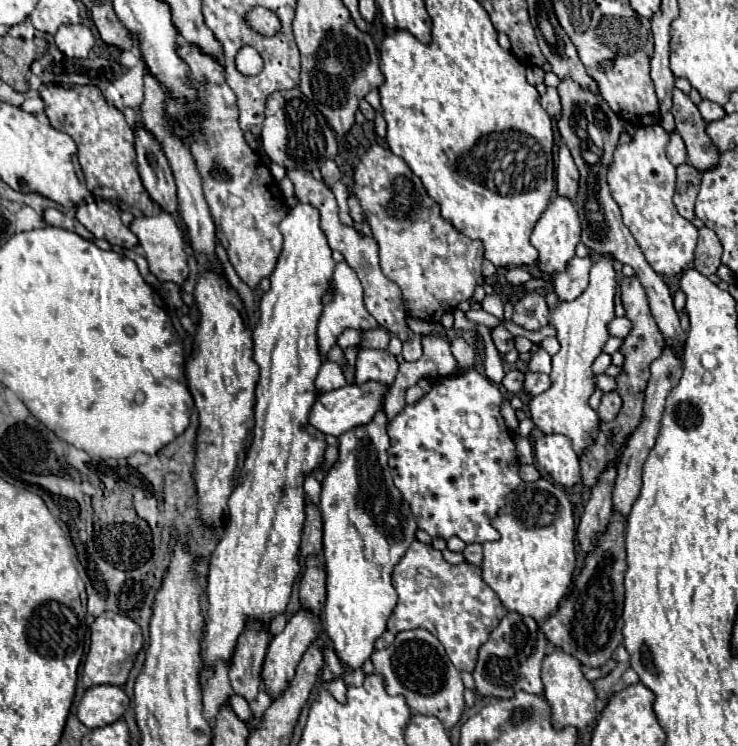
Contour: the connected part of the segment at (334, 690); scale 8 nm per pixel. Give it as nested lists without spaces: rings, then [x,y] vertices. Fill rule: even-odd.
[[[335,678],[335,680],[331,680],[331,684],[329,684],[329,690],[331,690],[331,694],[333,694],[333,698],[335,698],[335,700],[339,700],[339,702],[345,702],[345,692],[347,692],[347,686],[345,686],[345,682],[343,682],[341,678]]]

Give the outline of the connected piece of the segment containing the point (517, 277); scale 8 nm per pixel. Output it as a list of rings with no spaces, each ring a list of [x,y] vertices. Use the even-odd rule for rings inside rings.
[[[517,267],[510,268],[506,274],[506,282],[511,286],[517,286],[533,279],[532,275],[525,269]]]

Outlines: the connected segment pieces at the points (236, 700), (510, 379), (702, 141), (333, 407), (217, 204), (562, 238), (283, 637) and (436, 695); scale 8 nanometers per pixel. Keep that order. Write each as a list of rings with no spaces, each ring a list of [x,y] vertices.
[[[231,694],[229,700],[227,700],[227,704],[229,704],[229,708],[237,714],[237,718],[241,718],[241,720],[249,720],[249,718],[251,718],[249,702],[247,702],[243,696],[239,696],[239,694]]]
[[[509,370],[507,374],[505,374],[505,378],[503,378],[503,388],[507,390],[507,392],[511,392],[511,394],[519,394],[521,390],[523,390],[523,380],[525,380],[525,374],[523,372],[519,372],[519,370]]]
[[[675,90],[671,112],[675,116],[675,132],[681,134],[687,146],[689,164],[699,174],[705,174],[705,170],[713,170],[713,166],[717,166],[719,150],[711,142],[707,134],[707,122],[699,114],[697,106],[681,90]]]
[[[365,382],[361,386],[351,384],[351,386],[331,390],[331,392],[323,392],[317,396],[317,402],[309,412],[309,424],[323,434],[341,436],[351,428],[371,422],[375,412],[381,408],[381,400],[385,398],[385,394],[387,394],[387,388],[381,382]]]
[[[181,44],[179,54],[189,64],[191,82],[203,100],[201,116],[185,120],[185,126],[193,130],[191,154],[203,178],[203,192],[217,226],[217,240],[227,250],[237,276],[249,288],[257,288],[261,278],[271,276],[281,254],[283,236],[277,226],[287,214],[285,202],[271,172],[243,138],[237,124],[237,98],[225,82],[221,64],[191,44]]]
[[[555,196],[541,218],[537,220],[533,234],[531,234],[531,244],[539,250],[539,266],[543,272],[561,272],[565,270],[565,264],[575,256],[575,246],[581,240],[581,222],[579,214],[575,208],[575,202],[571,202],[565,196]]]
[[[299,610],[285,626],[285,630],[277,636],[273,636],[269,648],[267,648],[267,656],[263,662],[263,670],[261,670],[261,686],[263,690],[271,696],[271,700],[277,700],[291,684],[293,676],[295,676],[295,668],[303,656],[303,652],[307,650],[307,646],[317,638],[317,634],[321,632],[321,622],[319,618],[315,618],[313,614]]]
[[[427,630],[399,632],[397,638],[385,650],[375,650],[371,660],[375,662],[375,670],[385,678],[387,692],[403,694],[413,712],[439,718],[447,730],[459,722],[465,708],[463,700],[465,686],[461,682],[461,674],[449,662],[445,648],[431,632]]]

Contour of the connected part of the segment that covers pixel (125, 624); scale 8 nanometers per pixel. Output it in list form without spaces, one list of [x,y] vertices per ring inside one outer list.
[[[103,612],[101,616],[97,616],[95,622],[91,624],[91,646],[83,664],[85,688],[99,686],[99,684],[123,686],[141,648],[143,648],[143,634],[137,622],[113,612]]]

